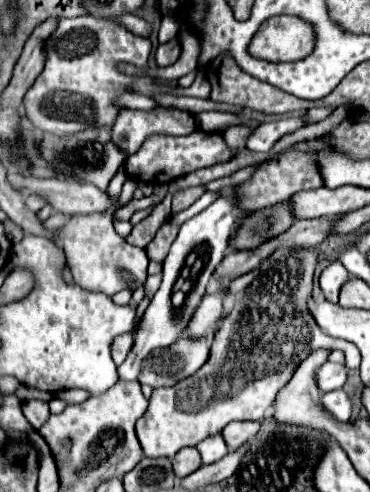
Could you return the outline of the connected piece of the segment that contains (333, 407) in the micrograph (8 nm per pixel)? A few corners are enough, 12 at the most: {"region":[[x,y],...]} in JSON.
{"region":[[344,389],[322,397],[324,407],[340,421],[350,421],[352,401]]}

